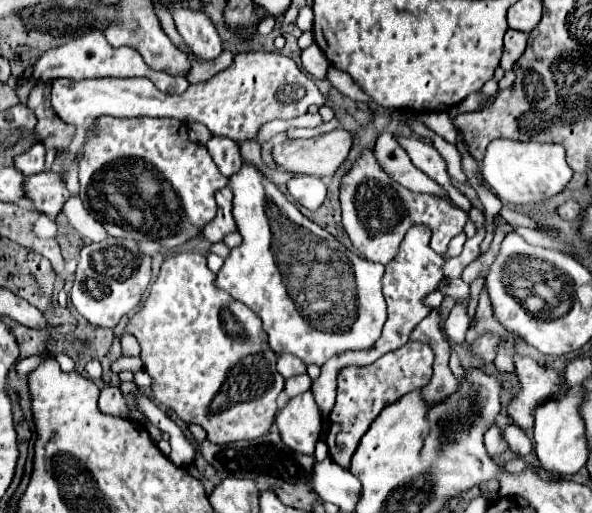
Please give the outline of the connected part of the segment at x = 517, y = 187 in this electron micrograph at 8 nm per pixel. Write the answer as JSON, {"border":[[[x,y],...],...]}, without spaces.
{"border":[[[495,139],[489,143],[483,159],[483,177],[491,185],[493,193],[507,203],[527,205],[555,197],[565,189],[573,171],[565,163],[563,145],[549,145],[537,141],[513,141]]]}

